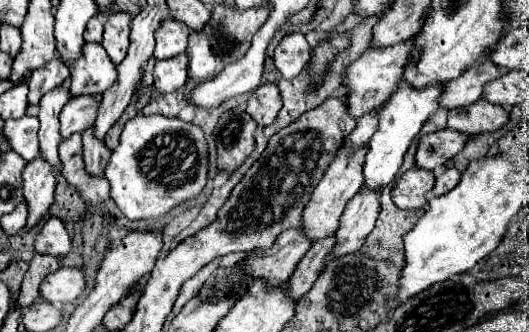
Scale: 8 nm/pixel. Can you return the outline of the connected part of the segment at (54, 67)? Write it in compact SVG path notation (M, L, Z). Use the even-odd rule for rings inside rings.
M55 56L45 68L39 68L27 80L29 104L39 104L41 96L59 86L65 78L69 78L69 68L65 68L65 64L61 64L61 58Z

